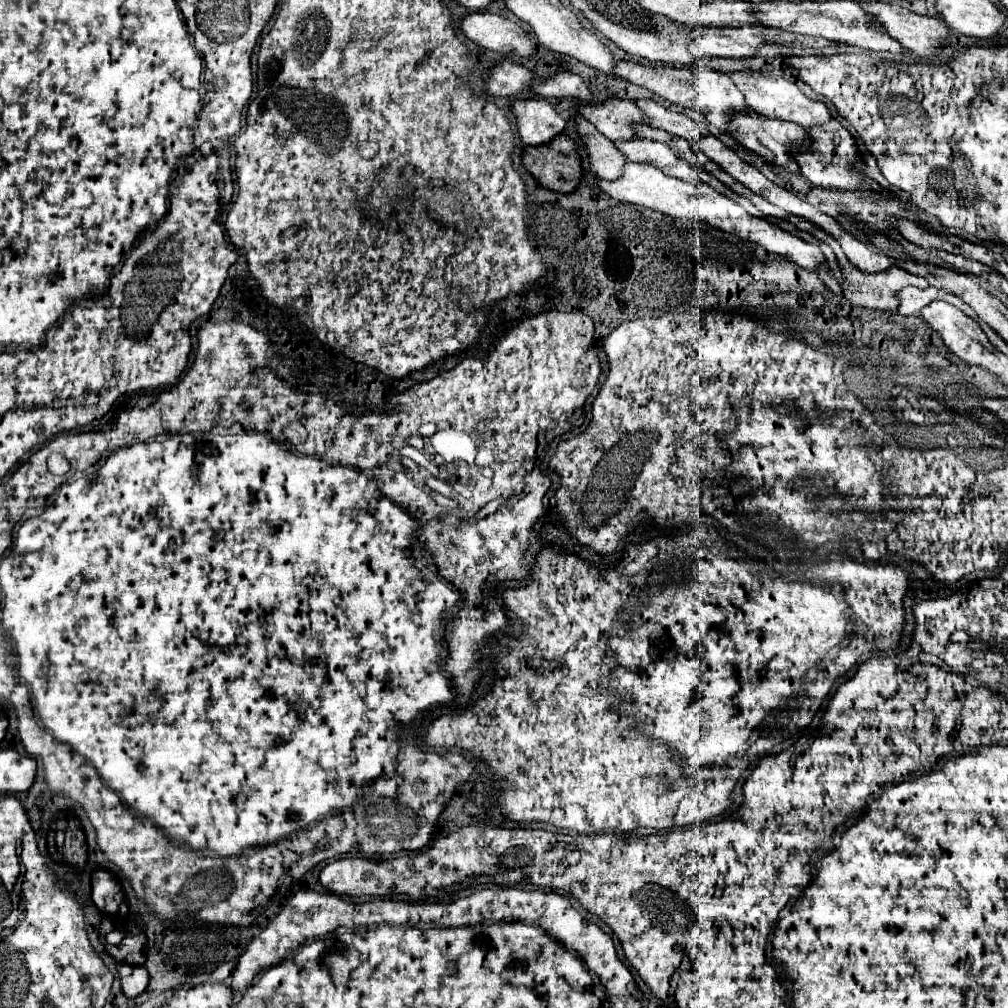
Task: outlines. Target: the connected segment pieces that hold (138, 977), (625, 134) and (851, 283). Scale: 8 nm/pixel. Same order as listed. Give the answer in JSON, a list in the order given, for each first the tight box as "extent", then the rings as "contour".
[{"extent":[116,964,148,998],"contour":[[[116,964],[118,972],[120,972],[120,980],[122,980],[122,992],[128,998],[136,998],[140,996],[146,986],[148,986],[148,970],[144,966],[132,966],[132,964]]]},{"extent":[576,98,648,140],"contour":[[[608,98],[602,104],[576,102],[576,110],[610,140],[630,140],[630,138],[634,138],[630,124],[648,122],[644,118],[644,114],[638,110],[638,106],[630,100]]]},{"extent":[784,214,918,312],"contour":[[[784,214],[784,218],[792,218],[792,222],[796,222],[798,226],[800,226],[800,230],[804,230],[804,232],[810,232],[812,236],[816,236],[818,240],[822,240],[822,242],[826,242],[828,246],[832,246],[832,250],[834,250],[834,254],[836,254],[836,260],[838,260],[838,266],[840,266],[840,270],[842,270],[842,274],[844,274],[844,282],[840,284],[842,286],[842,292],[844,292],[844,296],[852,302],[852,304],[860,304],[860,306],[868,306],[868,308],[880,308],[880,310],[888,310],[888,312],[896,312],[898,310],[898,306],[900,306],[900,300],[898,300],[898,290],[902,290],[906,284],[914,284],[914,286],[918,286],[916,282],[914,282],[914,274],[910,276],[910,274],[905,274],[905,271],[893,265],[889,267],[886,272],[882,272],[882,278],[872,278],[872,276],[868,276],[868,274],[864,274],[864,272],[860,272],[854,264],[850,264],[850,260],[844,256],[844,252],[842,252],[842,248],[840,248],[840,244],[830,236],[830,234],[826,234],[822,228],[818,228],[816,224],[812,224],[810,220],[806,220],[806,218],[800,218],[800,216],[794,216],[794,214]]]}]

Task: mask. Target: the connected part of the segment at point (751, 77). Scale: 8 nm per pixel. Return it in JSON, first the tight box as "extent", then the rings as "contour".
{"extent":[728,72,832,126],"contour":[[[748,72],[748,74],[728,74],[730,80],[738,86],[738,90],[742,92],[746,104],[768,116],[768,118],[778,118],[778,120],[790,120],[790,122],[796,122],[800,126],[812,126],[812,124],[822,124],[822,122],[828,122],[832,118],[828,106],[824,102],[818,102],[818,100],[812,100],[808,98],[798,86],[796,82],[788,80],[788,78],[772,78],[772,76],[764,76],[764,74],[754,74],[754,72]]]}

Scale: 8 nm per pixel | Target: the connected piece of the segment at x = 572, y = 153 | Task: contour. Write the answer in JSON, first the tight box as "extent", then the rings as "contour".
{"extent":[522,134,582,192],"contour":[[[566,134],[552,138],[548,146],[526,146],[522,154],[526,170],[548,190],[572,192],[582,178],[576,144]]]}

